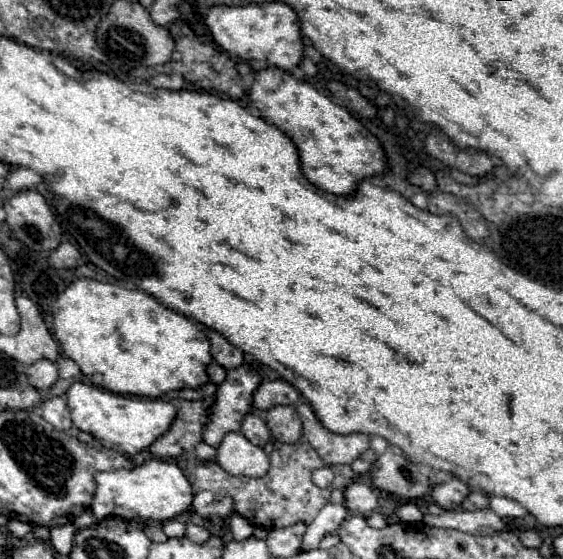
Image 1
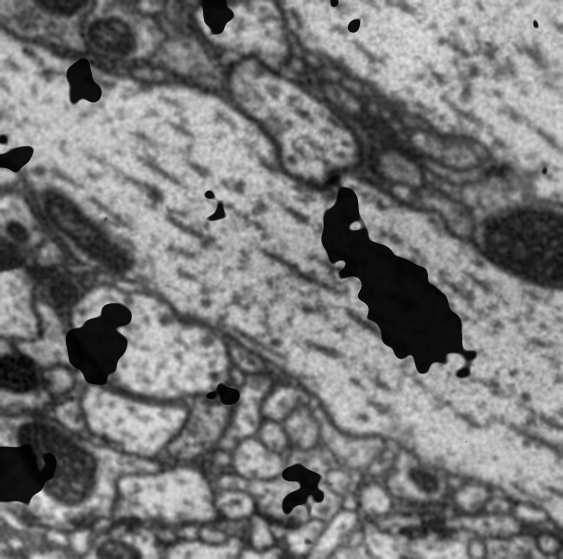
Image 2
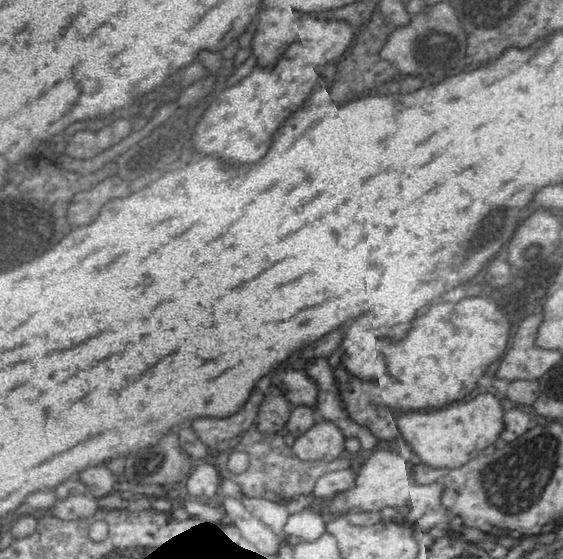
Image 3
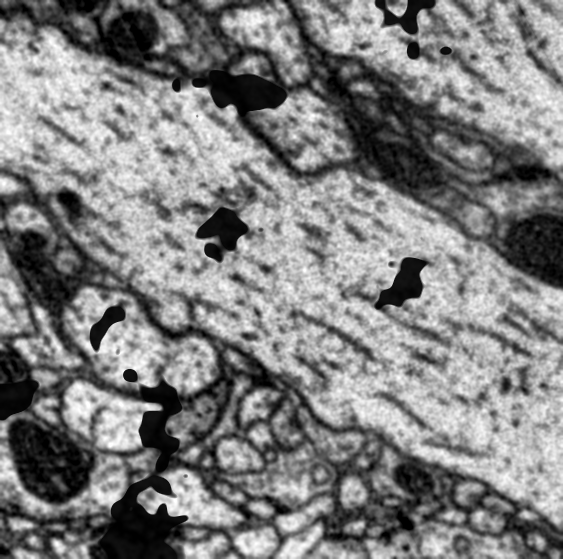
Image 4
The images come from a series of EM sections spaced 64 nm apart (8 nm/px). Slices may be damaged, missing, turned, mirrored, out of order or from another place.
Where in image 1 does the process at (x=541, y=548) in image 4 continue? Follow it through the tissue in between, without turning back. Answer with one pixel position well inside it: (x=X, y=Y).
(x=530, y=539)

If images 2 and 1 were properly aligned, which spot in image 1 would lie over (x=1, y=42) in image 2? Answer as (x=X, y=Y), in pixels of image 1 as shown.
(x=17, y=46)

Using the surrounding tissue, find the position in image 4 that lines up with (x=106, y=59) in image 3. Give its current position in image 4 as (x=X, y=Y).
(x=453, y=73)

